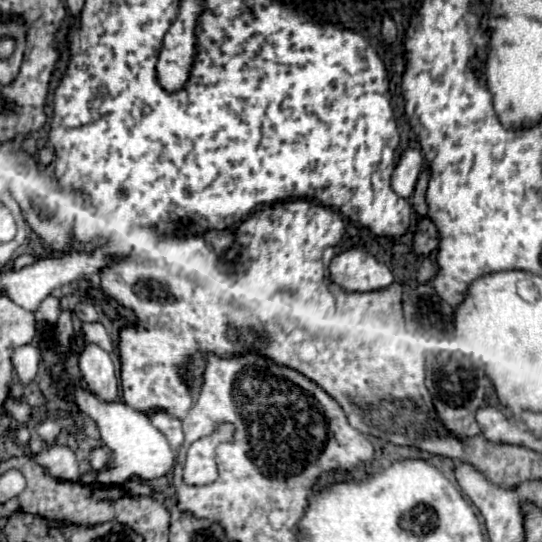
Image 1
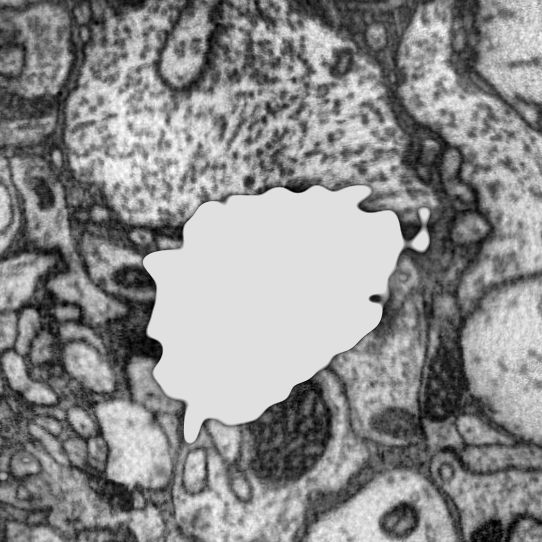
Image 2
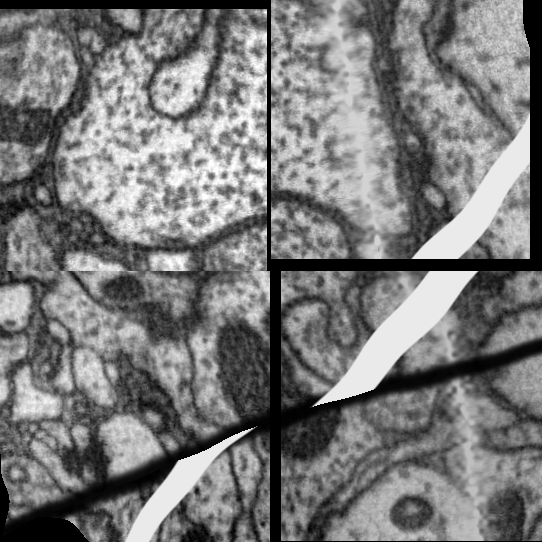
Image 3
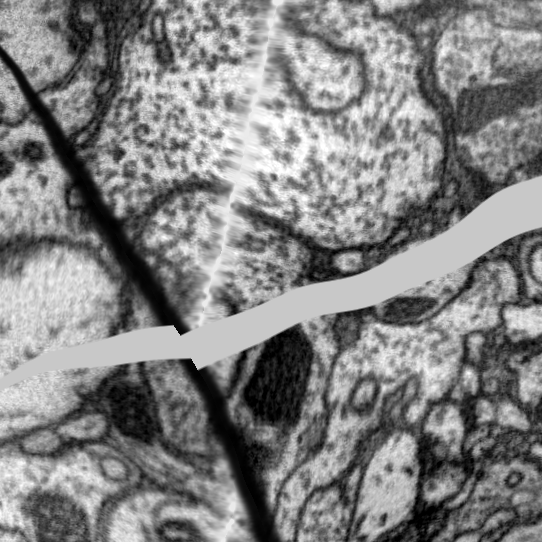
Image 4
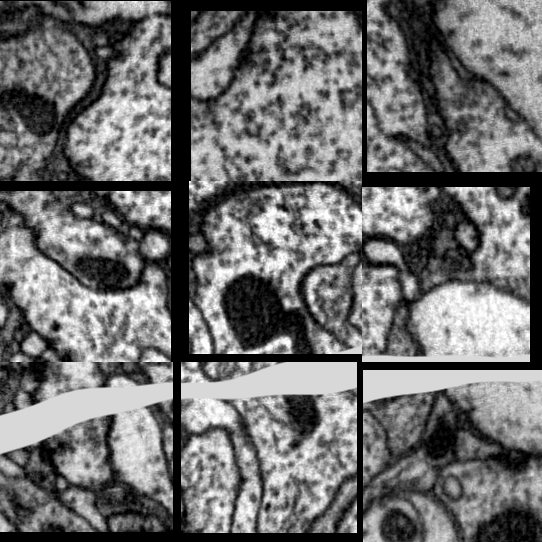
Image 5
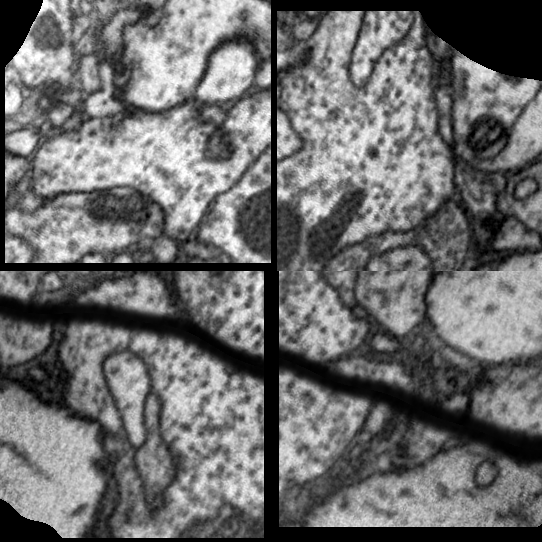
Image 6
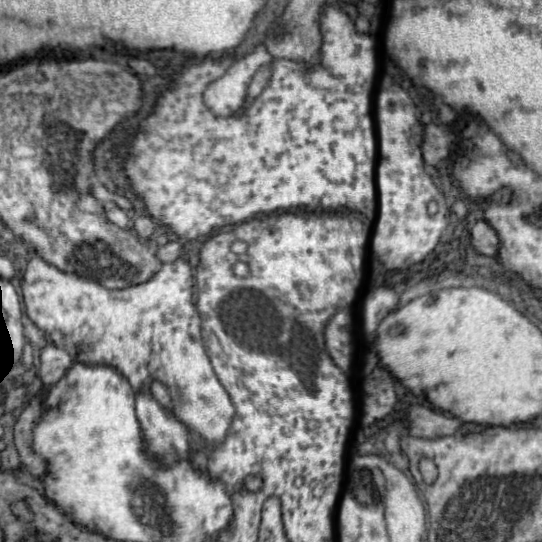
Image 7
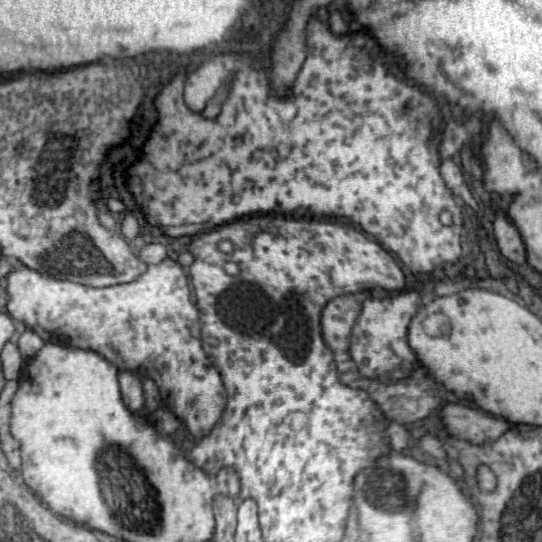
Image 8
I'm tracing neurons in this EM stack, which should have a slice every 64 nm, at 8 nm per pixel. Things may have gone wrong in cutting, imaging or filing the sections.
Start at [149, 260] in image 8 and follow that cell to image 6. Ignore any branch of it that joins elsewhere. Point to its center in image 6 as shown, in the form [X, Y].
[166, 248]

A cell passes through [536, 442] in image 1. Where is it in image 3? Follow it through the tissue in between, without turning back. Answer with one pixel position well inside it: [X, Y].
[485, 409]

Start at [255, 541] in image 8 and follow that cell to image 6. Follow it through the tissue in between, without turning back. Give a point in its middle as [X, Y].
[386, 21]

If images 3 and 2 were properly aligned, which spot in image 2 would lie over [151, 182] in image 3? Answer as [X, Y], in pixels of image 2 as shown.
[157, 168]

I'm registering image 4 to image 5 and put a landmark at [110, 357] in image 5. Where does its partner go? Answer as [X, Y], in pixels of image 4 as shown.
[405, 383]

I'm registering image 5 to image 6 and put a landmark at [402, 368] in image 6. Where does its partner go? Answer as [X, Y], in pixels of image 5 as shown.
[410, 246]

